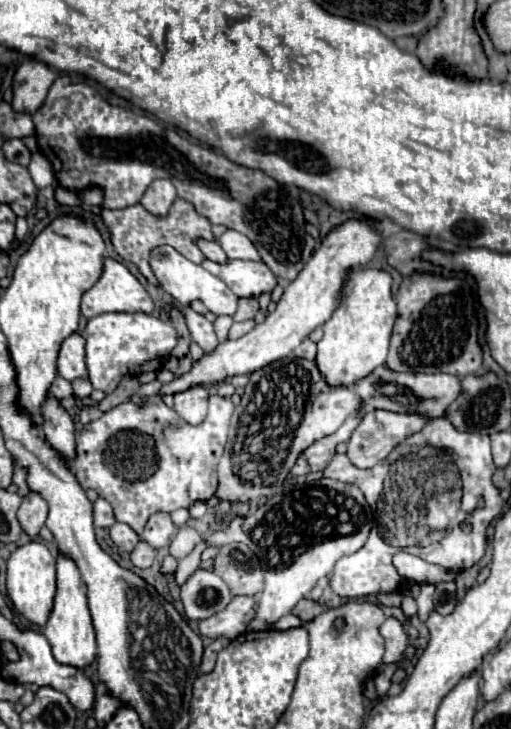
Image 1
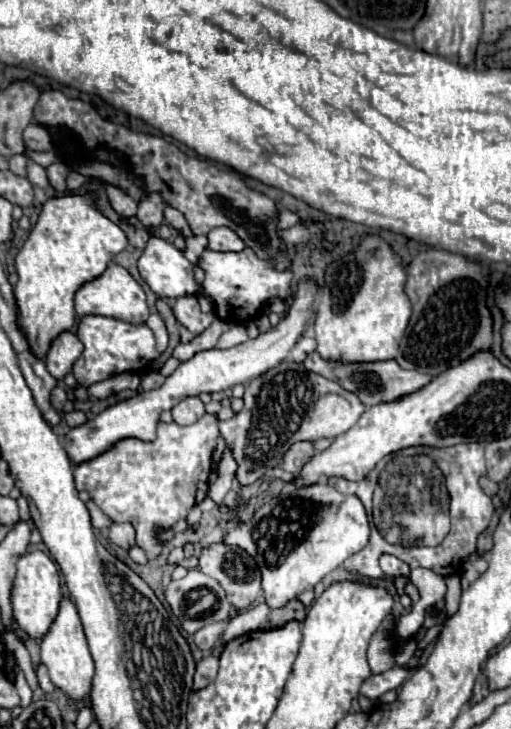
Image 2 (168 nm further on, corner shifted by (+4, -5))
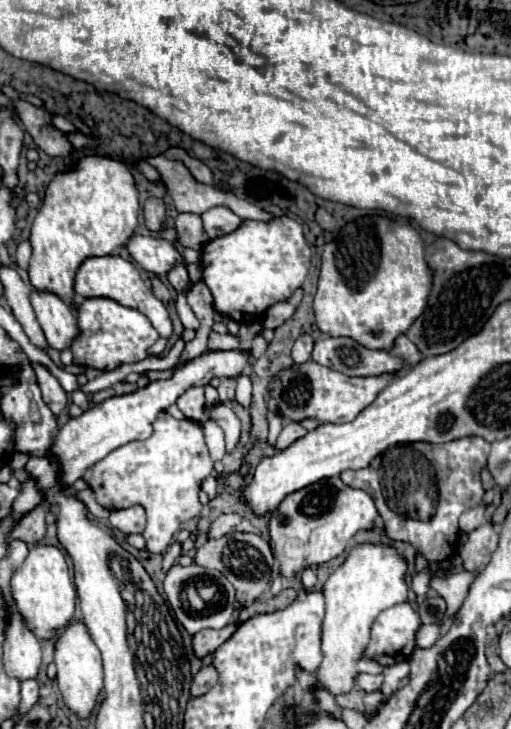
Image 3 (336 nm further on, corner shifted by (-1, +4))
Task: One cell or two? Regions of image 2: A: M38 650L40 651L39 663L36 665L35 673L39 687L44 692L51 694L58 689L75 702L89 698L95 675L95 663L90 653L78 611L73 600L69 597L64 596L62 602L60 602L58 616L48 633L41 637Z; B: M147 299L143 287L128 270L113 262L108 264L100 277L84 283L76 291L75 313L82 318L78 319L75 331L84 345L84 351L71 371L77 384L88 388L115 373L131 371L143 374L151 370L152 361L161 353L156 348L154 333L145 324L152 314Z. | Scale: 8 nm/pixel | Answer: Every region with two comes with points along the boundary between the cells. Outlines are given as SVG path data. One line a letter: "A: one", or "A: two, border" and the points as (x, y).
A: two, border (39, 663), (46, 668), (49, 679), (57, 688)
B: two, border (82, 317), (85, 314), (103, 314), (134, 324), (144, 324)

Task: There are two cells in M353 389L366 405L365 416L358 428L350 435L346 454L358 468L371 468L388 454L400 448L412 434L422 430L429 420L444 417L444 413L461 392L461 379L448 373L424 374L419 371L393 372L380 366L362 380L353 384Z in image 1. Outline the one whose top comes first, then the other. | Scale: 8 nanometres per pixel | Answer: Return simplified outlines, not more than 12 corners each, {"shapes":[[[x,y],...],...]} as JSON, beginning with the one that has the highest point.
{"shapes":[[[380,366],[353,389],[368,408],[432,420],[461,392],[448,373]],[[368,408],[346,454],[371,468],[429,419]]]}

